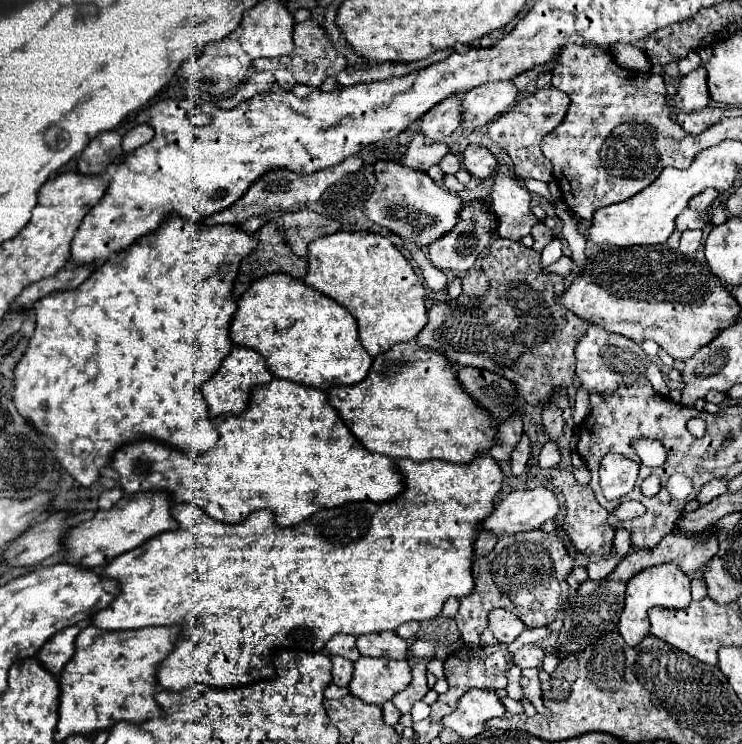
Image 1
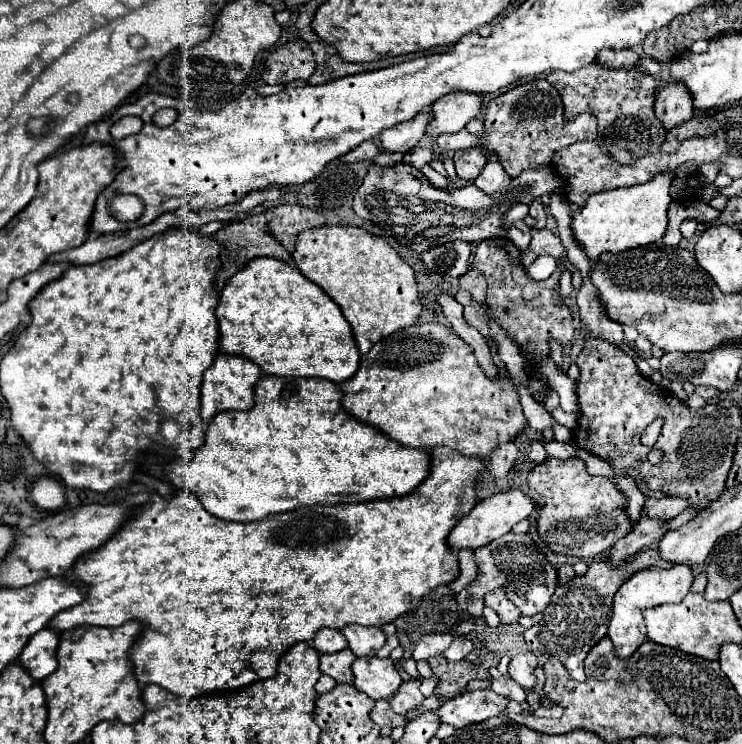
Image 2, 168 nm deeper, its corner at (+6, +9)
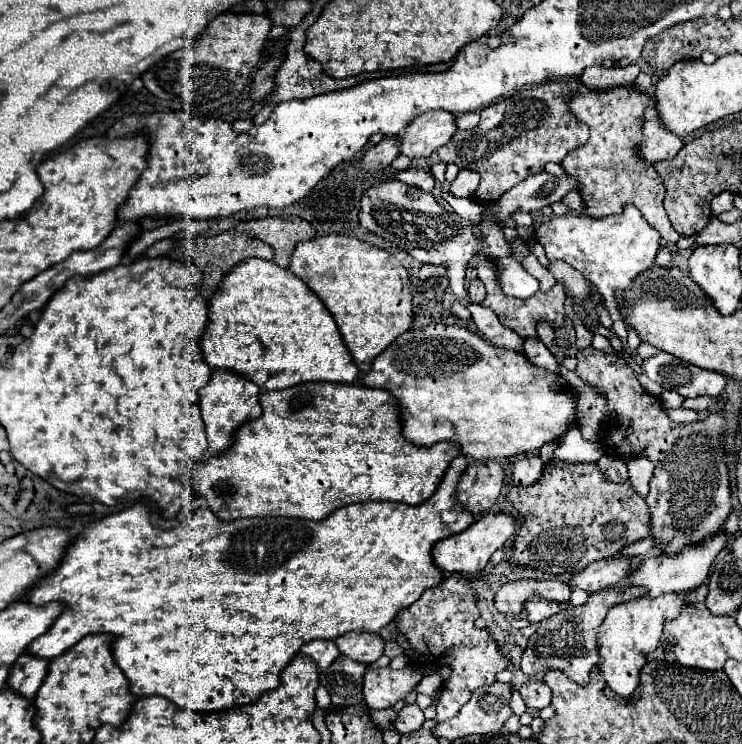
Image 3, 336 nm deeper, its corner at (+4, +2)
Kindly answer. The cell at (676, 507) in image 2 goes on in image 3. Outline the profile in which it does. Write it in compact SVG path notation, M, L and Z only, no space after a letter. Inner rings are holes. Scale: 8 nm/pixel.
M552 459L544 465L544 473L536 483L528 487L510 487L508 501L520 515L520 529L516 531L512 563L532 565L554 575L576 575L590 563L612 557L626 545L652 535L652 515L646 501L632 491L630 483L610 483L596 463L566 463Z

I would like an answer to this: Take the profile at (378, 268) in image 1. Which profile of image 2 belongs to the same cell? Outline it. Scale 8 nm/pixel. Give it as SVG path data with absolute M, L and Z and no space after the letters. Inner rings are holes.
M322 226L304 230L296 240L296 250L292 254L296 268L314 284L318 284L342 310L344 318L352 326L352 334L360 354L366 354L376 342L390 336L396 330L412 326L422 310L418 298L418 284L414 280L414 270L396 254L396 250L380 236L366 232L356 226Z

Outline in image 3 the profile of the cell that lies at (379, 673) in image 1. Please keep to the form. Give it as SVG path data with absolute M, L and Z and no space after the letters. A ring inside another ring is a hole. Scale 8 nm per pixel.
M408 665L400 671L384 667L368 667L364 673L364 701L370 709L388 709L396 701L404 699L422 679L418 667Z

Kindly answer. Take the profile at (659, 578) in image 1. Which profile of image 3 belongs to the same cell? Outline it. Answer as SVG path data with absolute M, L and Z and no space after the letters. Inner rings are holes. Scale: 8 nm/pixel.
M666 593L662 597L634 597L630 601L624 601L620 605L614 605L604 623L600 625L598 631L598 647L600 647L600 673L604 675L606 683L610 689L624 697L630 699L634 689L640 683L640 669L646 663L646 653L654 651L658 647L660 635L662 635L662 625L666 619L676 619L682 613L684 607L684 595L680 593Z

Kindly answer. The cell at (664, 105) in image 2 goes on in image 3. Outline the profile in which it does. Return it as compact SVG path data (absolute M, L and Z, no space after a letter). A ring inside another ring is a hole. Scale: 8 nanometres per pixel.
M654 117L644 123L644 137L640 145L640 153L644 155L646 161L656 163L662 159L670 159L682 149L684 139L676 133L672 133L660 117Z

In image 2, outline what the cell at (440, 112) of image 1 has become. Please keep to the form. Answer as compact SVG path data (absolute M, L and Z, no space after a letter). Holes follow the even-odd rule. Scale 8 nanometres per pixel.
M430 112L416 114L416 118L396 124L380 134L380 148L386 152L408 152L418 144L418 140L424 136L426 126L430 122Z

